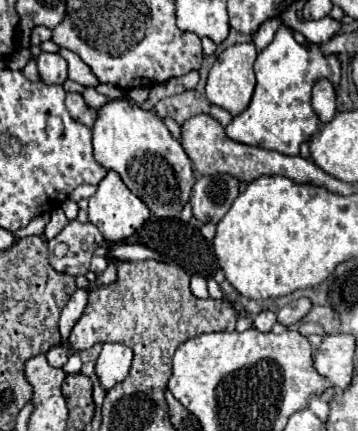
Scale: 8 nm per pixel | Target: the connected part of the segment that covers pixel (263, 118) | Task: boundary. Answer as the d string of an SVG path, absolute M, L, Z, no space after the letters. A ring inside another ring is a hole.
M282 24L274 40L258 54L256 64L256 90L254 102L232 118L226 126L226 134L242 144L258 146L264 150L276 150L280 154L296 156L302 142L310 140L312 134L320 128L320 120L310 104L312 84L320 78L328 78L334 84L340 80L340 62L336 54L324 56L316 44L302 46L294 40L292 28Z

